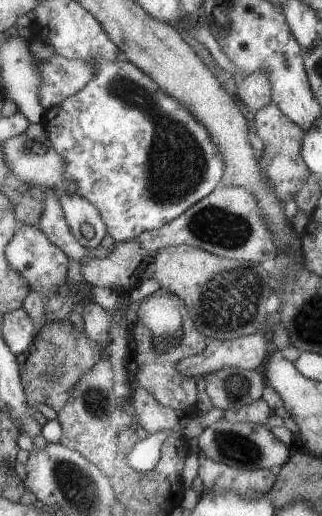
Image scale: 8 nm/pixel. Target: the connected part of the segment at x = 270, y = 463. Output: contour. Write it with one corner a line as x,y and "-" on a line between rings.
225,419
205,427
197,436
197,442
200,450
210,459
239,471
276,471
287,462
291,453
269,428
257,423
232,423

